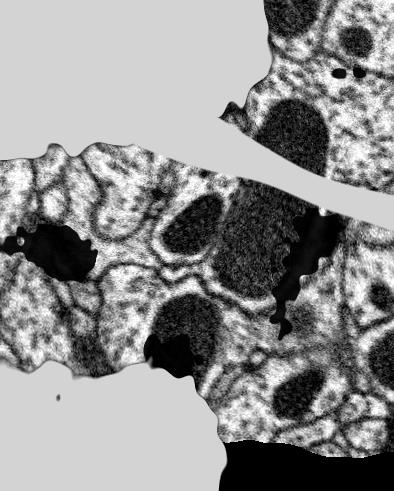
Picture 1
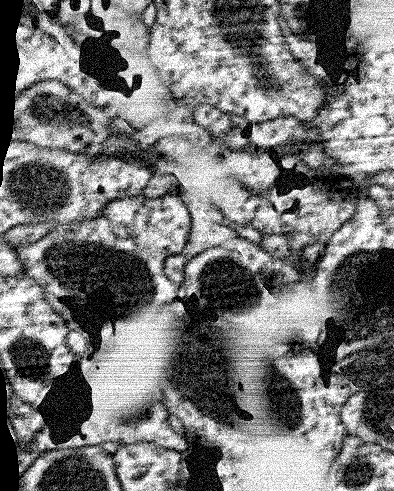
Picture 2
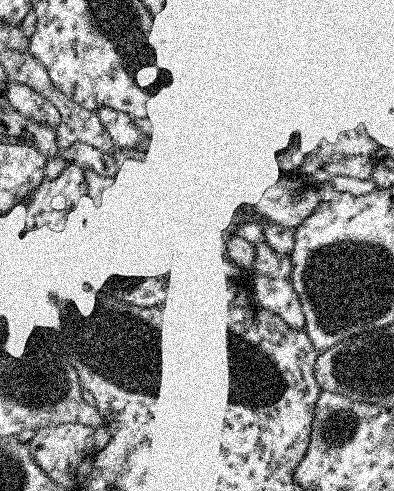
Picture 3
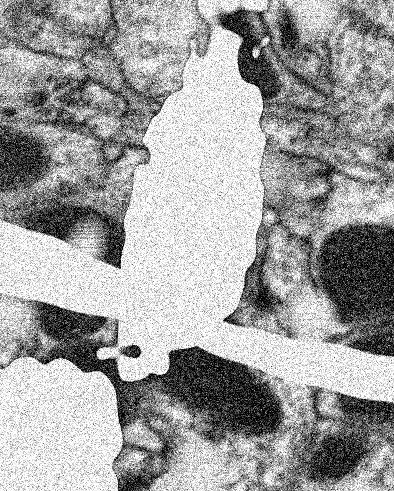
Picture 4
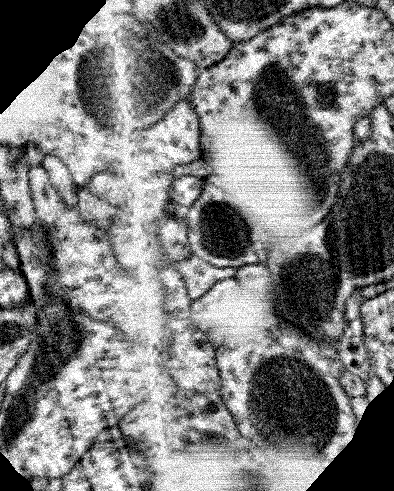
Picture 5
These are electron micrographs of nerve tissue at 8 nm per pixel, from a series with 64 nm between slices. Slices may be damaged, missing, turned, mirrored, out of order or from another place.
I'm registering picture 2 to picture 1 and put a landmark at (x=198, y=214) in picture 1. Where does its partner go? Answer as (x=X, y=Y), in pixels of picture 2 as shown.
(x=245, y=295)

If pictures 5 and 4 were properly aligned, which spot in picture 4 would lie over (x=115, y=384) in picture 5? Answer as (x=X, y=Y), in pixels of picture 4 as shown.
(x=155, y=69)

